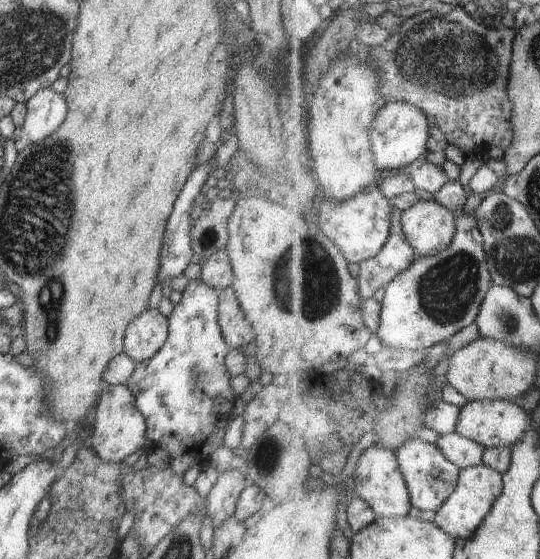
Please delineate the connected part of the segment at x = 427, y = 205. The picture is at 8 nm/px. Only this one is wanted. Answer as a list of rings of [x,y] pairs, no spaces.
[[[420,200],[412,209],[402,213],[402,223],[408,241],[420,256],[437,256],[452,246],[458,233],[457,213],[450,211],[444,204],[436,200]]]

